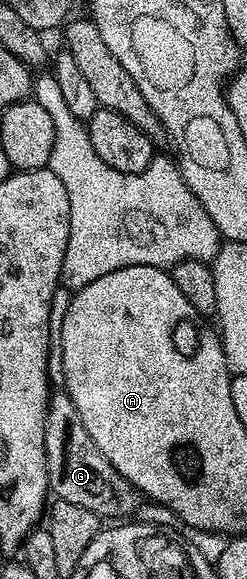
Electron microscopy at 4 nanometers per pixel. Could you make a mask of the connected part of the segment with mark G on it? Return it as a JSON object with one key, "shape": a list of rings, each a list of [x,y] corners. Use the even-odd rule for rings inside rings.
{"shape":[[[60,389],[57,395],[55,392],[48,401],[48,412],[44,422],[44,456],[48,470],[48,489],[56,499],[70,501],[70,505],[82,505],[82,509],[90,509],[90,513],[99,515],[104,521],[120,521],[137,514],[142,503],[140,492],[134,485],[130,485],[130,481],[126,481],[126,477],[122,477],[122,473],[118,473],[118,469],[114,469],[114,465],[110,465],[110,461],[106,461],[102,449],[94,445],[90,433],[86,433],[86,425],[82,425],[82,417],[78,417],[74,401],[64,389]]]}

